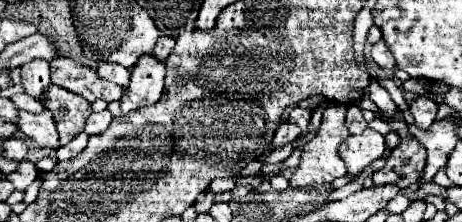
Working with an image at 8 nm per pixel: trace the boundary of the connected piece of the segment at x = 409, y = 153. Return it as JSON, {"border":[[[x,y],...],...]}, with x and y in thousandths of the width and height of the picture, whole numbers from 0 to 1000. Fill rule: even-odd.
{"border":[[[859,500],[859,518],[846,527],[846,536],[833,536],[829,518],[820,518],[820,527],[846,563],[846,581],[864,608],[868,635],[846,680],[846,707],[838,716],[838,743],[807,788],[807,824],[816,842],[820,833],[859,833],[864,851],[881,851],[911,806],[916,761],[920,761],[924,680],[885,599],[885,572],[881,572],[868,500]]]}

